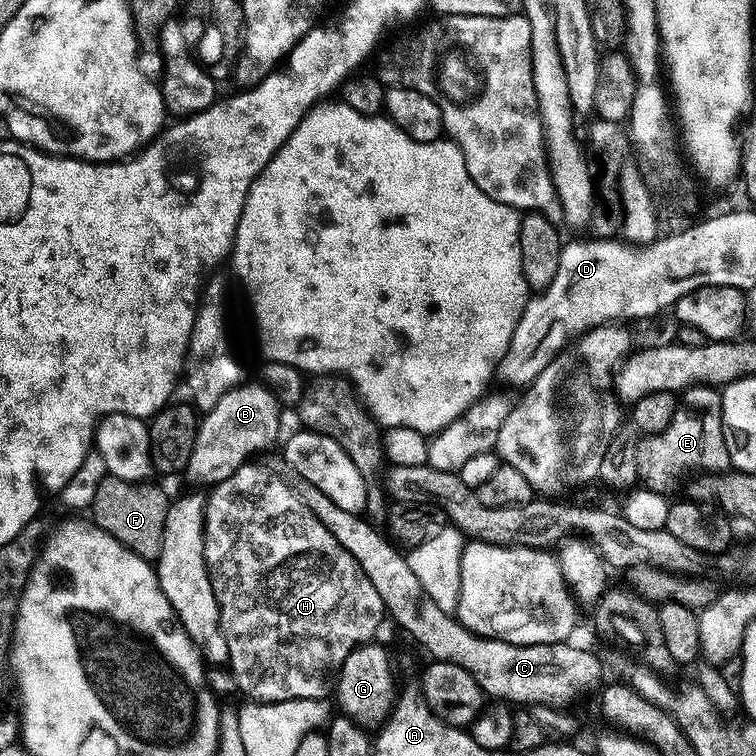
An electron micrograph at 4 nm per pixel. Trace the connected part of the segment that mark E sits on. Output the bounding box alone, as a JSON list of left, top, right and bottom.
[636,384,730,494]

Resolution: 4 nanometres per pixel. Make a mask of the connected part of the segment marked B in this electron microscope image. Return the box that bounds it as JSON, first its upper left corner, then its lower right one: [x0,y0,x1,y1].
[184,380,282,485]

